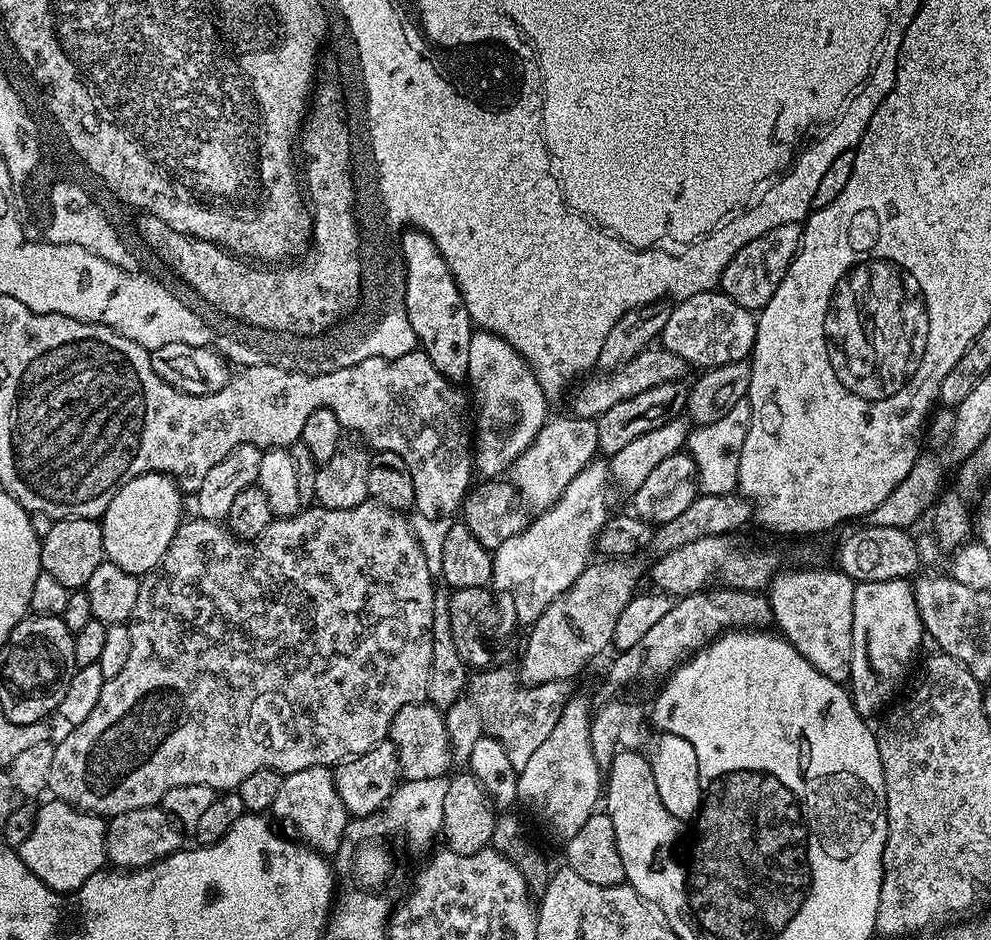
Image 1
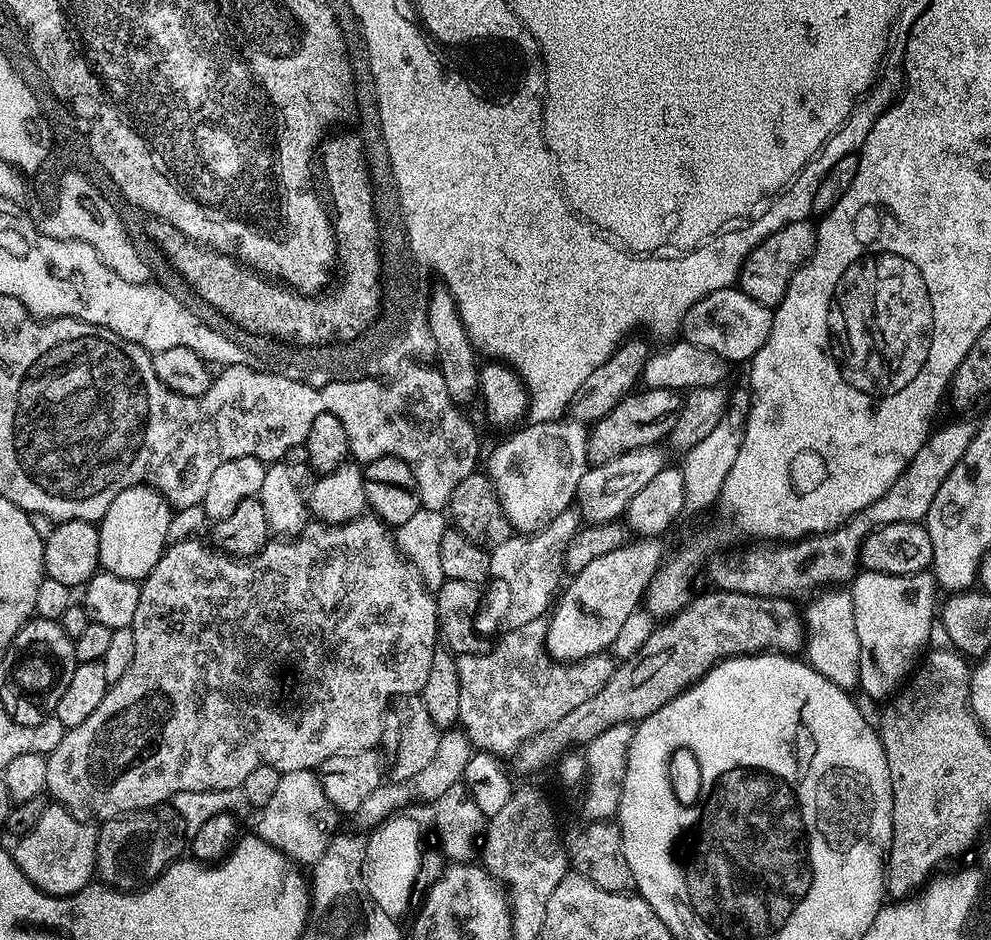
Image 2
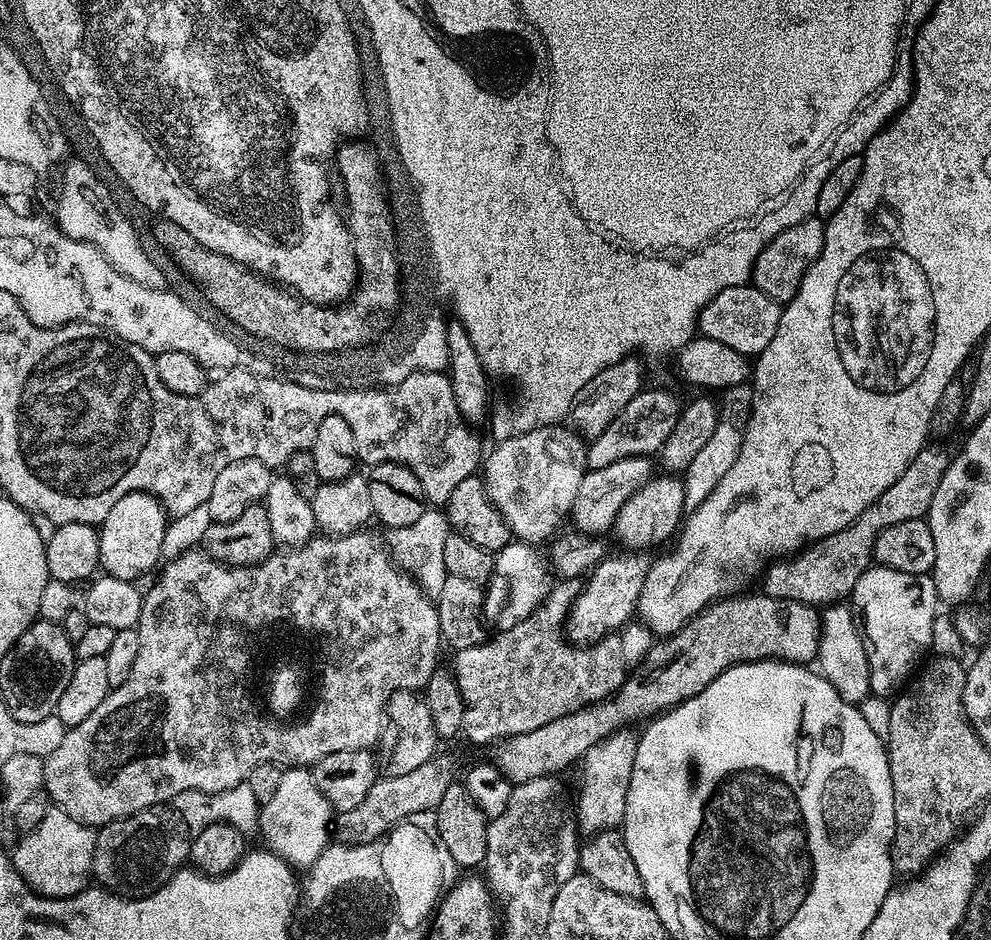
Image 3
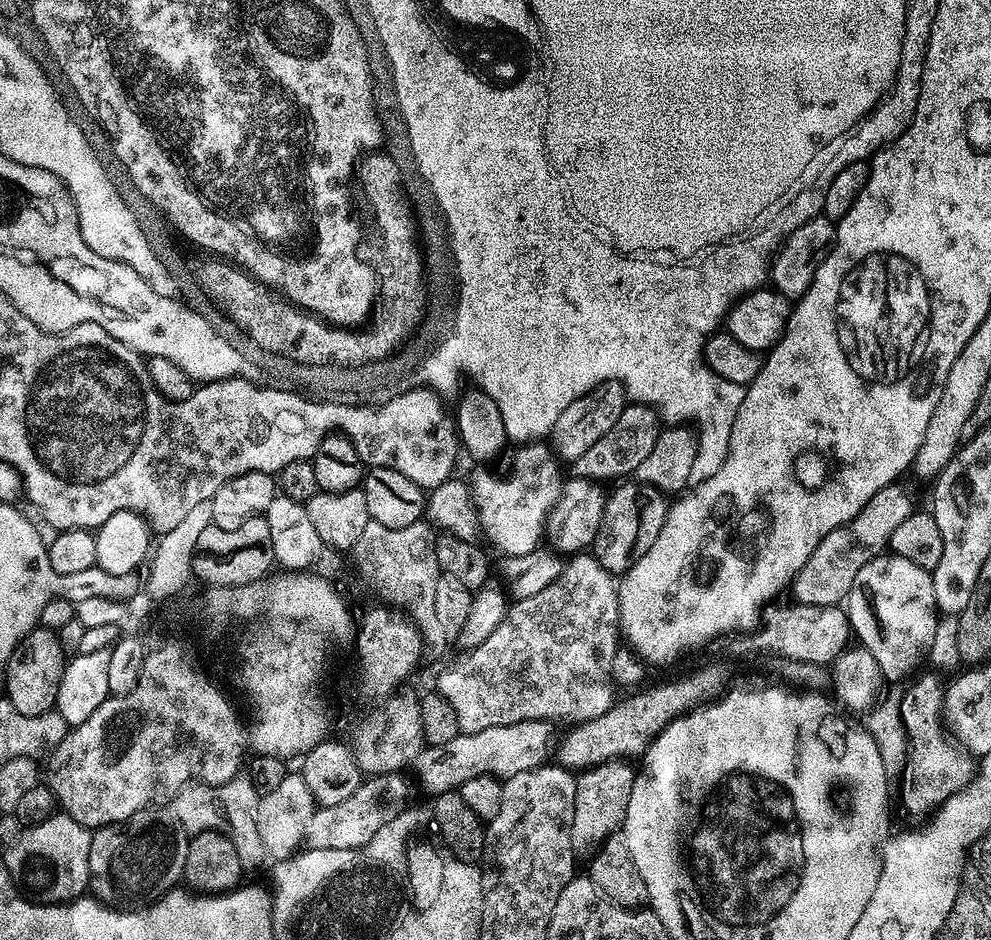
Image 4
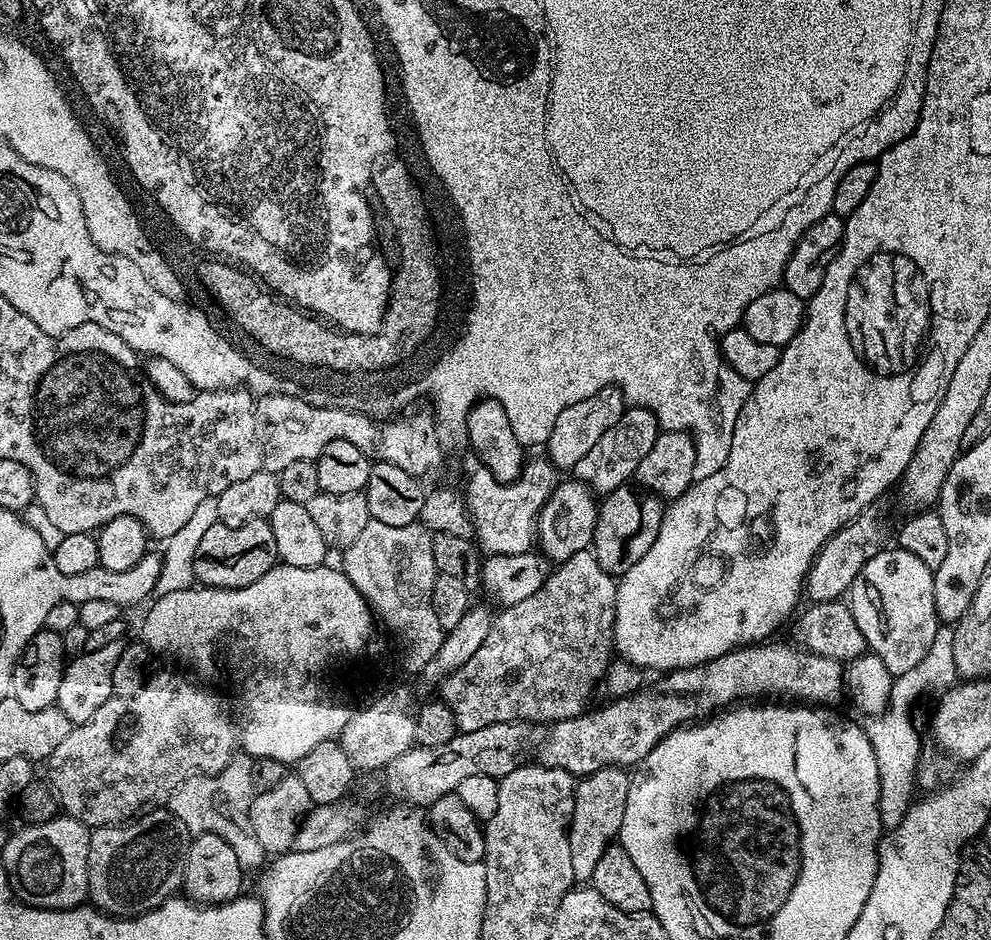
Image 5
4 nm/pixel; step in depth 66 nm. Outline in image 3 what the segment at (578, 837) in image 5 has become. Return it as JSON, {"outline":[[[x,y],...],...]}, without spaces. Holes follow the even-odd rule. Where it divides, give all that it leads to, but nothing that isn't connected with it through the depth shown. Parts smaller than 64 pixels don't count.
{"outline":[[[621,730],[599,740],[582,757],[584,773],[580,776],[580,797],[574,800],[574,819],[584,834],[607,832],[623,825],[626,814],[626,790],[630,790],[630,774],[634,770],[637,737]]]}

